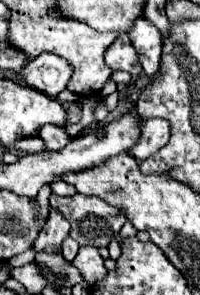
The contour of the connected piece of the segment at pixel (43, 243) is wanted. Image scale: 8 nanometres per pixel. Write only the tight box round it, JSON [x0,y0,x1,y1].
[35,208,69,252]

